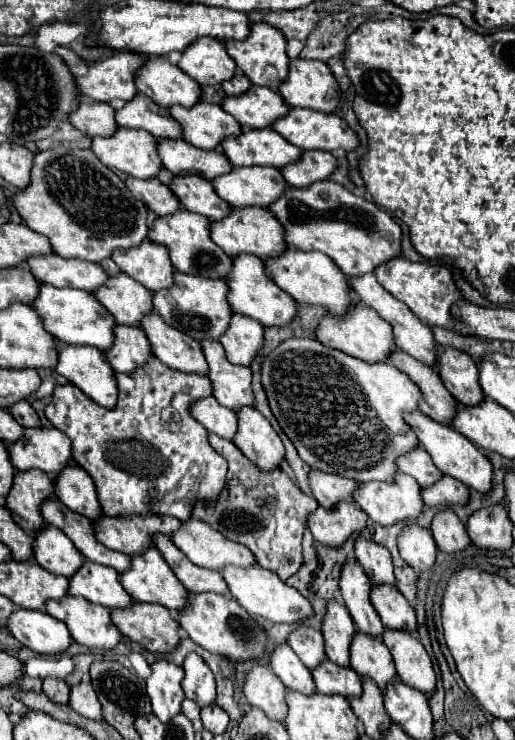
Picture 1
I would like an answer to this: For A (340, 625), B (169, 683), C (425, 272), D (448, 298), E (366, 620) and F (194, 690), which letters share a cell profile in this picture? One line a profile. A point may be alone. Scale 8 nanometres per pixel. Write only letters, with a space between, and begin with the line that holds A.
A
B
C D
E
F

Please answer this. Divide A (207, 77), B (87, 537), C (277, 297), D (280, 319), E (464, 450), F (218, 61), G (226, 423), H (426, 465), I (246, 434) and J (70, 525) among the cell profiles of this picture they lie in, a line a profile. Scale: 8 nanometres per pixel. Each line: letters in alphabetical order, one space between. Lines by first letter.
A F
B J
C D
E
G
H
I

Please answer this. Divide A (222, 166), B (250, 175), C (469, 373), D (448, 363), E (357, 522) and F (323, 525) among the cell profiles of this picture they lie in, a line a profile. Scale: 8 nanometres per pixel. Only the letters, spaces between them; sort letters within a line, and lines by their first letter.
A
B
C D
E F

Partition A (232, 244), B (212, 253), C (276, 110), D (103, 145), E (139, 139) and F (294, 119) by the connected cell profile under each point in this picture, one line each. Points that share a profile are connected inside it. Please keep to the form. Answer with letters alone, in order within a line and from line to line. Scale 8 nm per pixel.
A
B
C
D E
F

